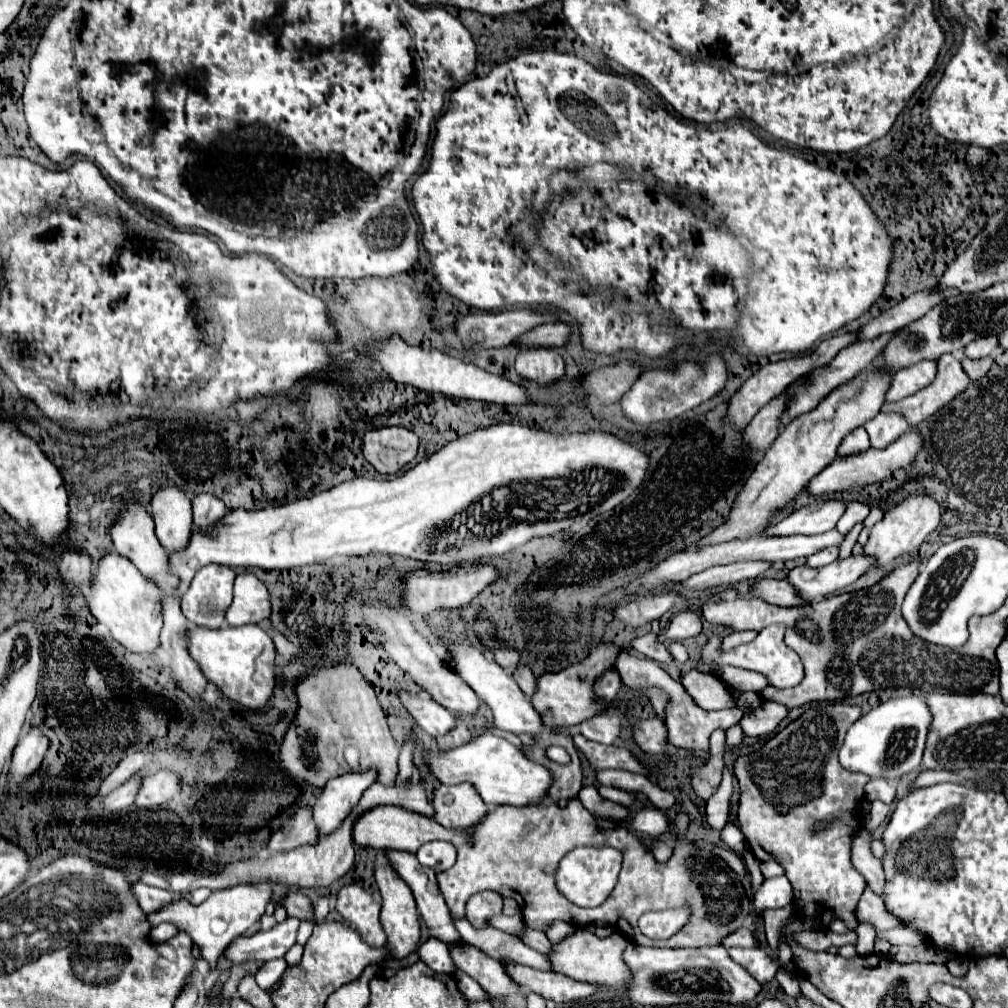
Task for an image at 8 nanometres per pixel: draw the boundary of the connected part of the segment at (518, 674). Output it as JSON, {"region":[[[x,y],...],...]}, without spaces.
{"region":[[[518,663],[518,667],[512,671],[512,675],[514,675],[514,679],[516,679],[516,683],[522,687],[522,691],[526,693],[526,695],[534,695],[534,687],[536,687],[536,677],[530,673],[530,669],[528,669],[528,665],[524,665],[524,663]]]}

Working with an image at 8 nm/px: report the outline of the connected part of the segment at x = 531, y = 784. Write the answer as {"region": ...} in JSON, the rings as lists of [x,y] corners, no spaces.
{"region":[[[496,735],[472,737],[468,743],[450,751],[428,751],[424,755],[424,763],[442,785],[474,785],[476,793],[486,805],[526,807],[530,803],[540,803],[544,801],[552,781],[552,775],[546,767],[526,759],[512,743]]]}

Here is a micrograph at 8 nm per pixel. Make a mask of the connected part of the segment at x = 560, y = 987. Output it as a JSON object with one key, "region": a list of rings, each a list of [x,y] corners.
{"region":[[[508,965],[506,973],[520,987],[538,993],[540,997],[544,997],[546,1001],[554,1001],[556,1005],[576,1001],[598,991],[598,985],[582,981],[578,983],[574,979],[566,979],[566,975],[554,975],[552,971],[540,971],[524,965]]]}

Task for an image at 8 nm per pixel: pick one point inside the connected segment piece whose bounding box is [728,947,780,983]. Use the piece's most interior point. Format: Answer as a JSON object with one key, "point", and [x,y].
{"point":[763,969]}

